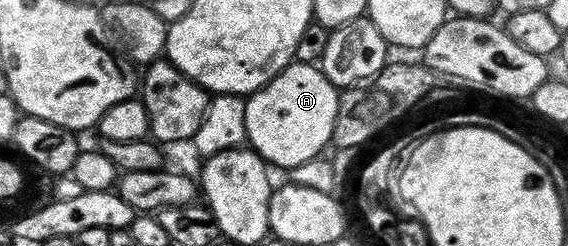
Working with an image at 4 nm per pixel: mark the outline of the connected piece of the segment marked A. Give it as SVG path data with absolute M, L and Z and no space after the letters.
M292 61L285 70L277 73L260 91L252 91L245 105L246 142L268 164L290 169L316 158L323 146L331 143L335 119L341 114L340 92L325 77L316 64Z

